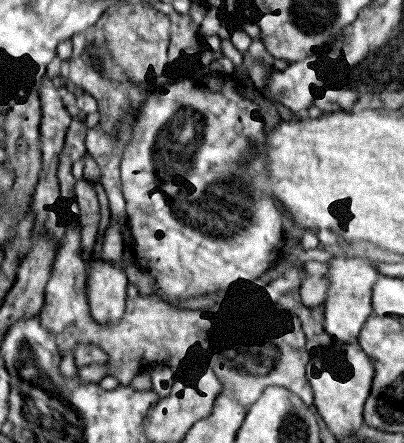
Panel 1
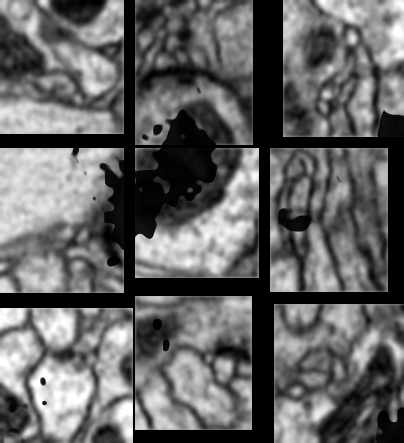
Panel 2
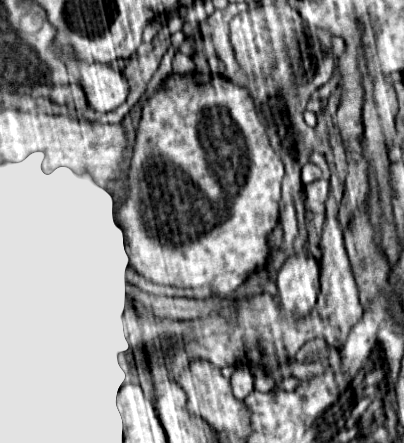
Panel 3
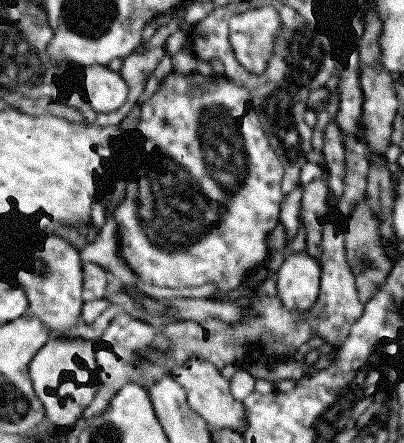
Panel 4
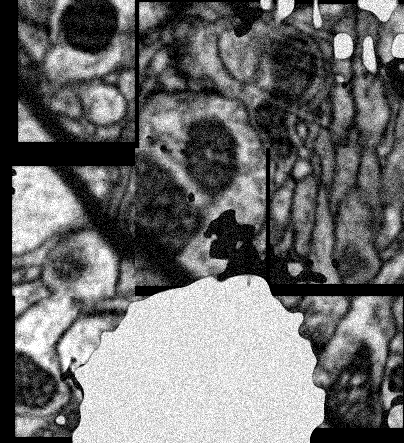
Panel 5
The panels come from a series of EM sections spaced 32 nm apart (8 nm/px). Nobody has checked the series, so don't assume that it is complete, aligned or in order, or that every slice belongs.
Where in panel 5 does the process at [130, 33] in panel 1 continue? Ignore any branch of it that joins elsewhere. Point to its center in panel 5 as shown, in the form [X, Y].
[239, 46]

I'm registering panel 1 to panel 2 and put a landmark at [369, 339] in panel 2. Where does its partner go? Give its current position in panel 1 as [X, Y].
[38, 331]

